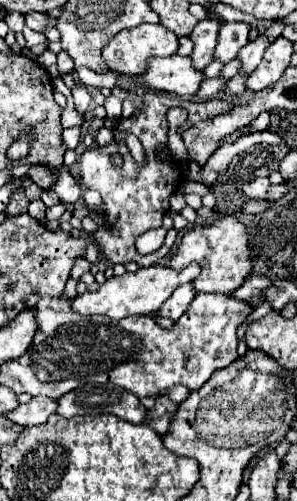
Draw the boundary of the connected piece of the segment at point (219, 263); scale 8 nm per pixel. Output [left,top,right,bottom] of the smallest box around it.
[170,216,250,294]

